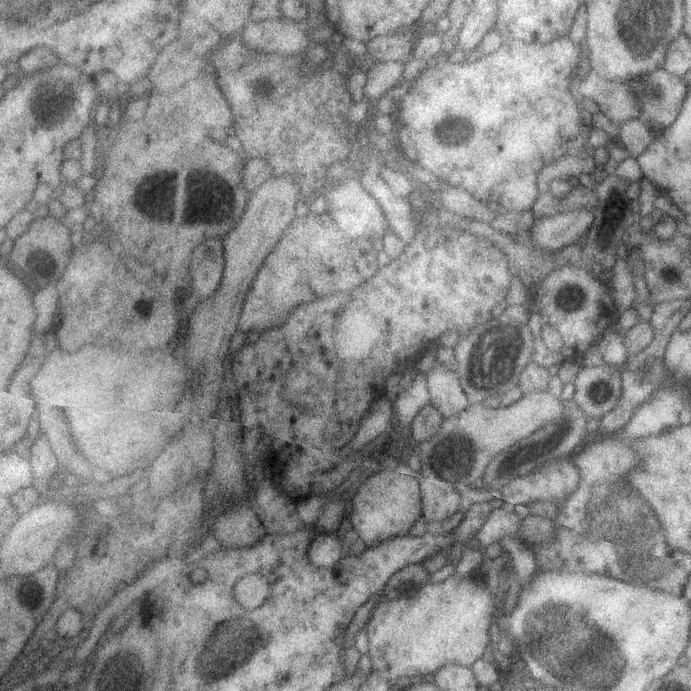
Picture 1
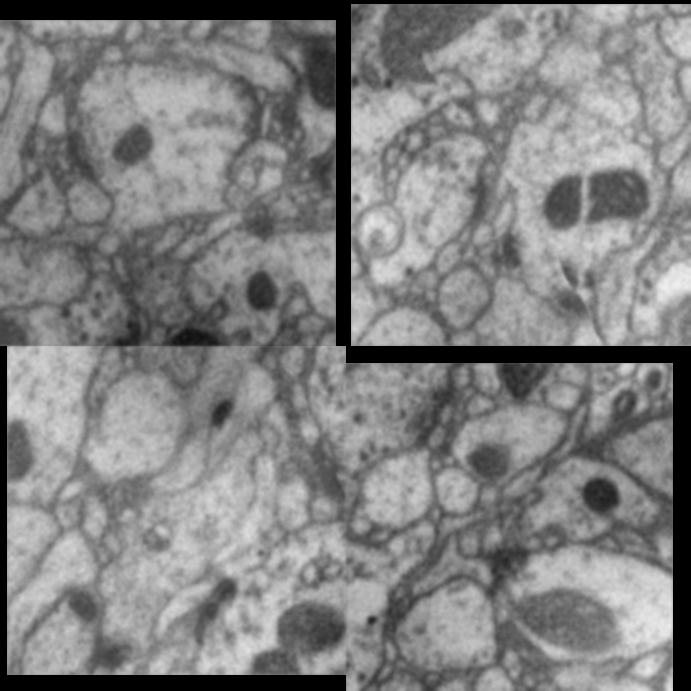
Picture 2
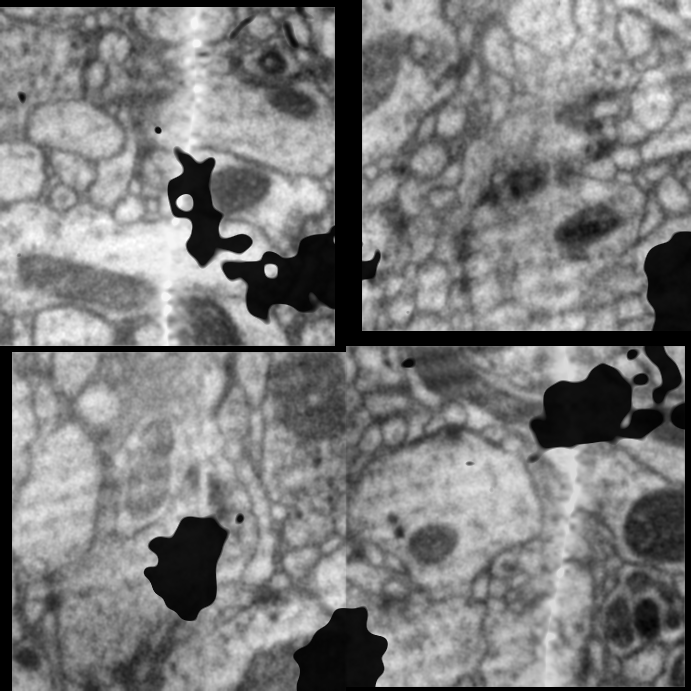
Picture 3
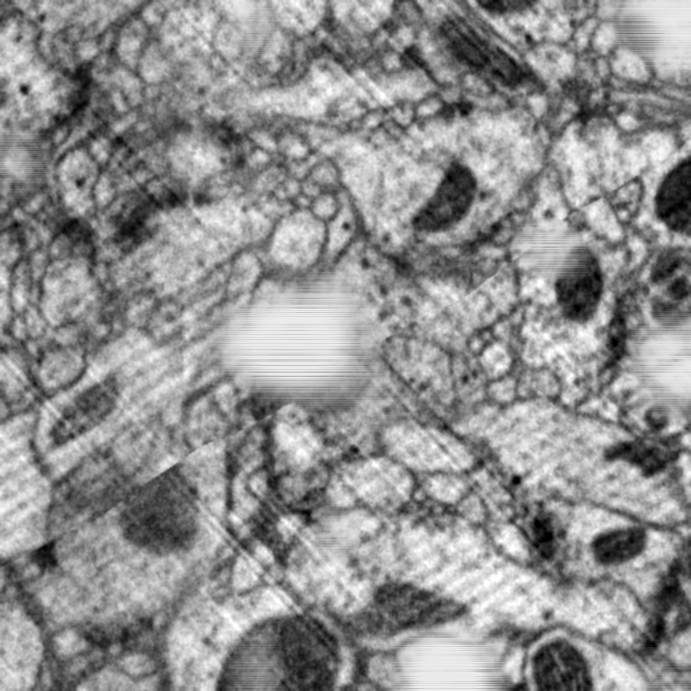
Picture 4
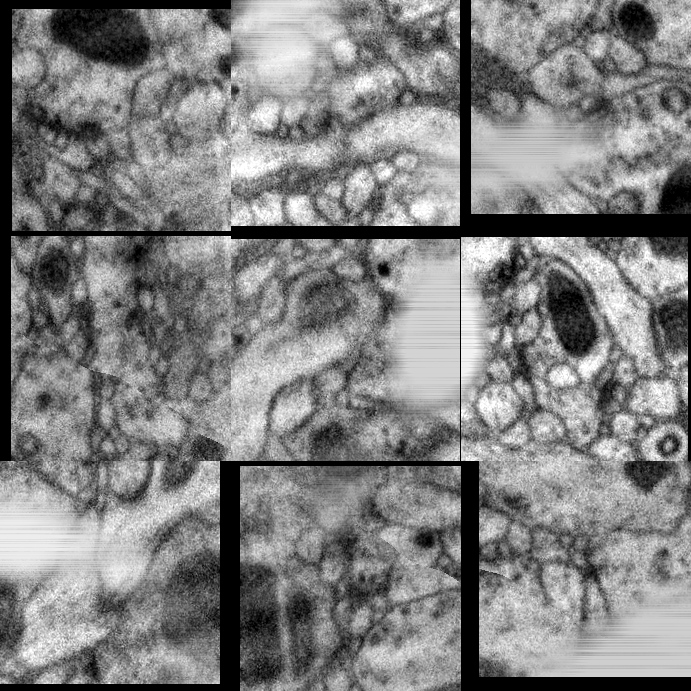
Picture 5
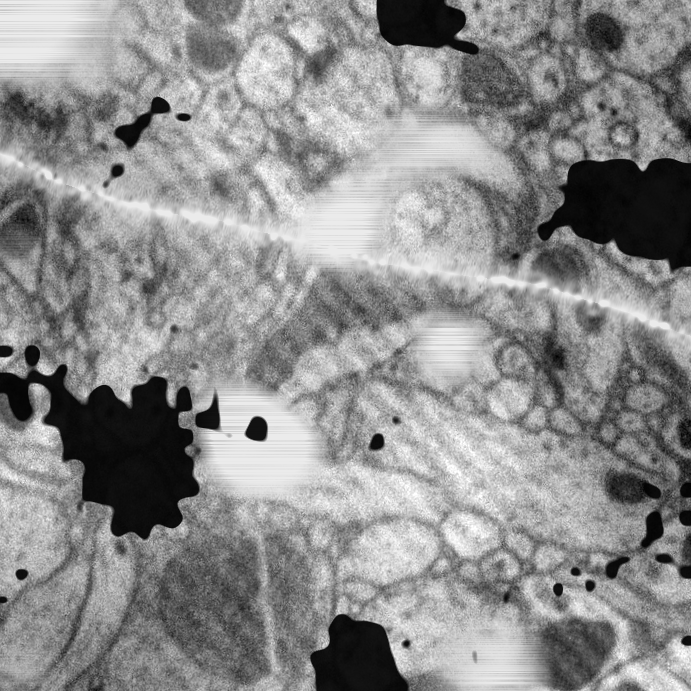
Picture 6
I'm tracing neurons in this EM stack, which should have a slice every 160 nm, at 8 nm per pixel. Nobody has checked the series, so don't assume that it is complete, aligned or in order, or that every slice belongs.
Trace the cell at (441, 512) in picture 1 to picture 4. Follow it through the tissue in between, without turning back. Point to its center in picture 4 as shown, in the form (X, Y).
(449, 490)

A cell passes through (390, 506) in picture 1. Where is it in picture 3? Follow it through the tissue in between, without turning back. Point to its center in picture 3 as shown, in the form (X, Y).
(4, 173)

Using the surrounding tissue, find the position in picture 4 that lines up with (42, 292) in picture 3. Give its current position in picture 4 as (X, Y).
(411, 618)

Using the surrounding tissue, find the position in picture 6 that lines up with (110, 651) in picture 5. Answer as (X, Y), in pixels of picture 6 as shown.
(114, 651)

